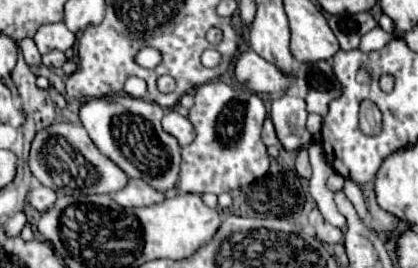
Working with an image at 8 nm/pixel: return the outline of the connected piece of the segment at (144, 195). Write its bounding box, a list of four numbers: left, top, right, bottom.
[109,180,165,206]

